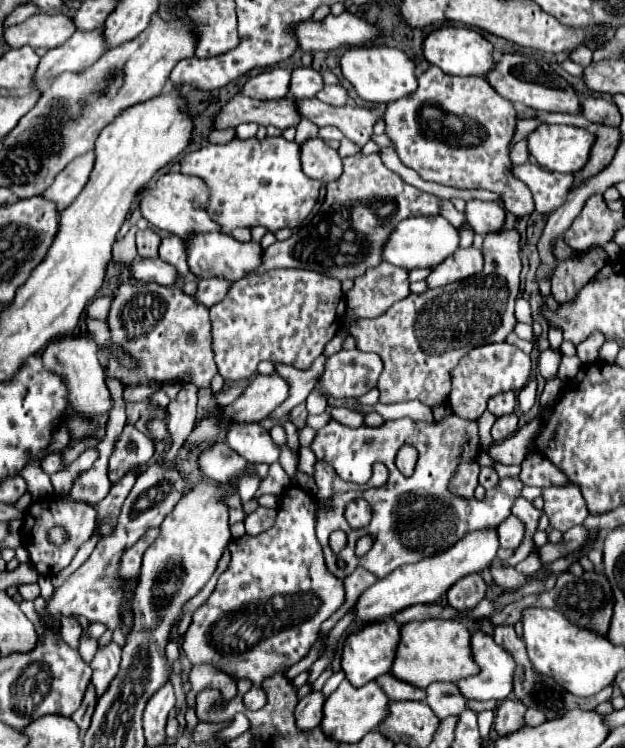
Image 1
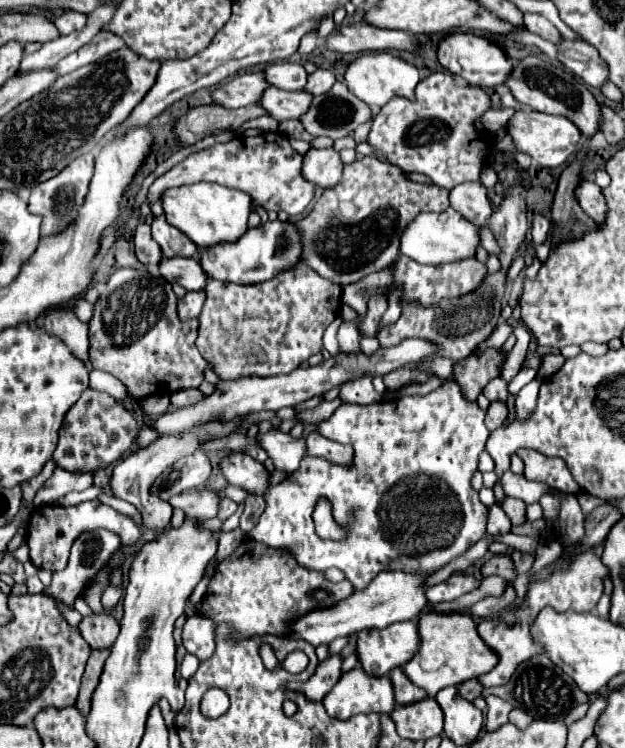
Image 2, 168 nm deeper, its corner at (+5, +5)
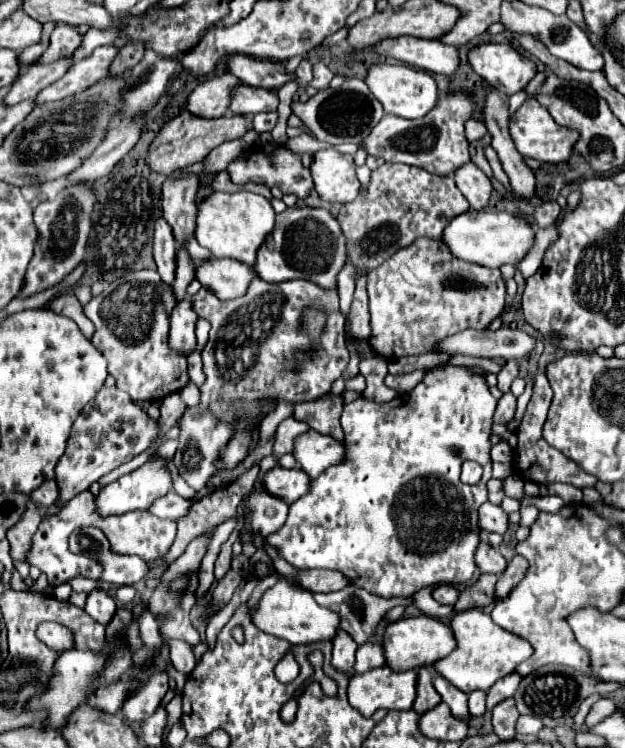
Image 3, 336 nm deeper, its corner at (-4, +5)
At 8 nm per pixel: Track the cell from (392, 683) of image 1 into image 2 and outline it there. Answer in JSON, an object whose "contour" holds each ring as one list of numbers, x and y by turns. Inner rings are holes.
{"contour":[[399,667,389,673,389,679,395,687,395,701,399,705,411,705,411,703,417,703,427,697,425,689,417,689,417,685,413,685,409,681,409,677,405,677,405,671]]}

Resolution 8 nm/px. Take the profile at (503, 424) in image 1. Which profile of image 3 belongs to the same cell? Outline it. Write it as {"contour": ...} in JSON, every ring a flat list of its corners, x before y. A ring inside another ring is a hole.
{"contour":[[512,393,502,395,502,399,498,401,498,407,496,407,496,413,494,413,494,421,506,425,514,419,514,413,516,413,516,397]]}

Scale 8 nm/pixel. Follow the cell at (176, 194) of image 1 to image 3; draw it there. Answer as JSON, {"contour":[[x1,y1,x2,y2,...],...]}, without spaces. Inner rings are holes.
{"contour":[[214,191,196,203,196,239,202,247,210,249,214,257,230,257,240,263,252,265,258,245,266,239,266,235,274,227,274,209,272,205,256,193,250,191,236,191,236,193,222,193]]}

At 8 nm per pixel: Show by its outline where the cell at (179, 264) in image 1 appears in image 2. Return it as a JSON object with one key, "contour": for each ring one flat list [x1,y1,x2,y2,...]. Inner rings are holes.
{"contour":[[165,215,153,219,153,239,159,243,163,257,193,257,197,251,189,237,165,221]]}

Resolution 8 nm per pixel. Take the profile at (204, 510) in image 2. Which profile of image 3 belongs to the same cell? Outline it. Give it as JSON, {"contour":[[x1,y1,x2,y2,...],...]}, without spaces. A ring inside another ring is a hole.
{"contour":[[170,491,168,495,160,497,158,501,154,501,154,505,150,507,150,513,154,513,160,519,170,519,170,521,178,521,180,517,186,517,192,509,192,501,180,497,178,493]]}

